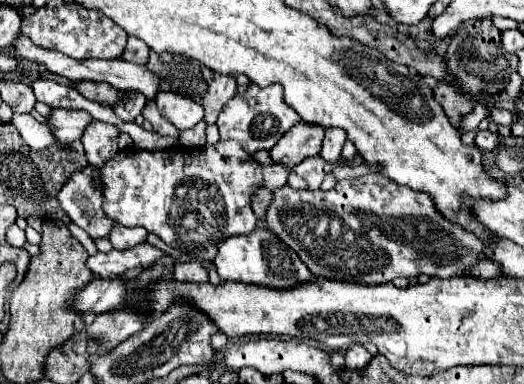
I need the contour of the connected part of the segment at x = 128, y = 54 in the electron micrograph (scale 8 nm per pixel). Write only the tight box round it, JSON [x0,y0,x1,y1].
[123,38,149,64]

